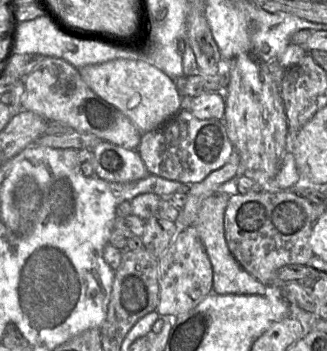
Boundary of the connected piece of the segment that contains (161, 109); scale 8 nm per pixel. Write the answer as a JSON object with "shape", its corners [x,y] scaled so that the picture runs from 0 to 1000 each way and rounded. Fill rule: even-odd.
{"shape":[[[349,168],[303,182],[257,188],[242,197],[242,205],[272,251],[388,330],[428,379],[480,365],[554,313],[557,271],[538,245],[538,231],[446,174]]]}

